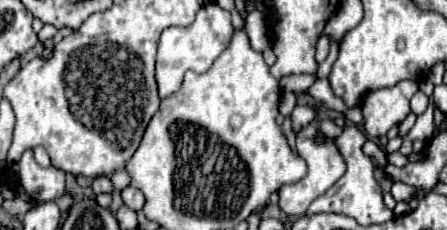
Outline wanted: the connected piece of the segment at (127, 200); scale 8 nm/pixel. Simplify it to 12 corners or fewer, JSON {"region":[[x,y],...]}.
{"region":[[134,187],[122,191],[124,205],[132,211],[144,207],[144,195]]}

